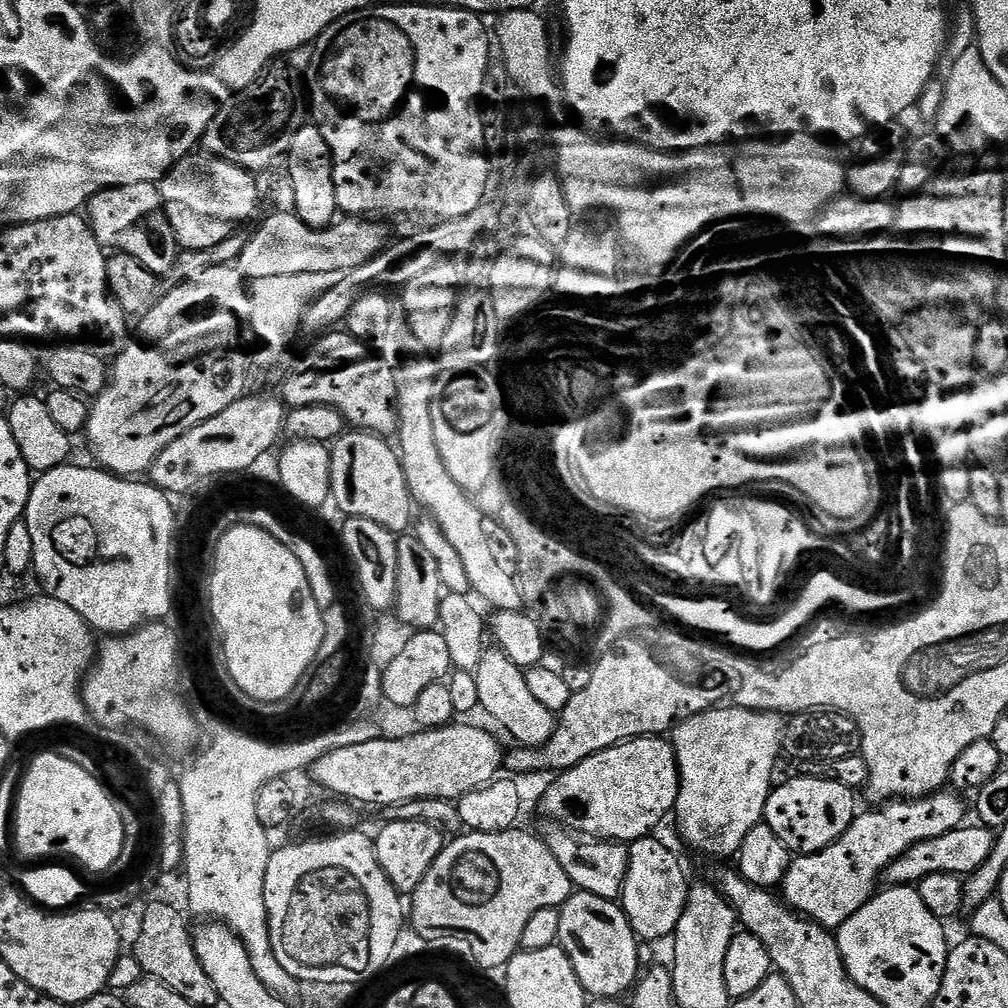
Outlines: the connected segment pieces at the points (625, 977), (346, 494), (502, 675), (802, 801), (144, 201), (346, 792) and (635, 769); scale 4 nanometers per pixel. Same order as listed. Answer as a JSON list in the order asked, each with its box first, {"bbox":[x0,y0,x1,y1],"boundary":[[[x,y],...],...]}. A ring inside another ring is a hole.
[{"bbox":[558,890,641,1000],"boundary":[[[579,890],[560,908],[558,947],[567,954],[589,997],[614,1000],[631,993],[641,975],[640,947],[635,930],[630,926],[623,907],[615,900],[598,898]]]},{"bbox":[331,430,414,534],"boundary":[[[348,430],[339,440],[331,445],[332,453],[332,495],[331,499],[336,500],[336,504],[348,518],[357,520],[369,520],[378,522],[386,530],[397,534],[404,534],[413,527],[412,504],[414,508],[414,497],[412,491],[408,489],[404,467],[400,461],[399,451],[395,447],[388,445],[389,441],[383,436],[377,436],[374,432],[363,430]]]},{"bbox":[475,647,557,748],"boundary":[[[499,647],[487,649],[482,662],[475,670],[480,694],[480,708],[488,711],[510,735],[516,739],[517,745],[526,748],[541,748],[556,733],[557,713],[546,710],[534,694],[530,694],[530,686],[526,686],[525,669],[519,668]]]},{"bbox":[763,775,858,856],"boundary":[[[823,775],[820,776],[796,776],[793,780],[788,780],[785,784],[777,783],[773,787],[772,793],[768,796],[768,801],[766,802],[766,810],[764,811],[763,823],[770,826],[770,830],[774,830],[774,834],[778,834],[778,838],[782,838],[784,845],[788,847],[789,852],[793,854],[799,854],[801,856],[809,856],[811,852],[820,852],[826,846],[830,846],[834,841],[838,839],[844,833],[847,828],[852,824],[853,820],[856,819],[858,815],[858,807],[856,808],[856,800],[854,797],[853,789],[847,788],[847,786],[838,783],[836,780],[831,780],[825,778]]]},{"bbox":[86,183,182,278],"boundary":[[[155,183],[131,184],[121,188],[107,188],[93,196],[86,205],[86,216],[92,232],[105,249],[125,252],[138,258],[161,278],[178,268],[182,245],[168,220],[161,189]]]},{"bbox":[310,722,506,810],"boundary":[[[453,722],[446,728],[416,730],[413,736],[404,736],[401,740],[375,740],[362,742],[362,746],[346,746],[342,750],[334,750],[321,760],[311,765],[310,776],[324,788],[337,792],[337,797],[348,802],[361,800],[364,804],[381,804],[384,810],[391,809],[394,804],[405,804],[408,800],[418,798],[442,798],[459,802],[470,790],[478,790],[492,783],[501,775],[506,764],[506,748],[503,748],[490,733],[476,724],[460,724]]]},{"bbox":[544,736,680,842],"boundary":[[[642,736],[639,740],[626,740],[622,744],[615,744],[613,748],[602,750],[590,758],[586,758],[580,764],[575,764],[572,768],[566,768],[555,777],[556,780],[544,792],[544,812],[549,816],[549,821],[563,826],[576,834],[587,834],[589,837],[597,840],[615,840],[617,842],[631,842],[641,840],[643,836],[655,833],[656,827],[664,820],[664,815],[671,813],[676,807],[676,799],[680,793],[680,766],[676,761],[676,751],[672,748],[667,739],[660,736]]]}]

